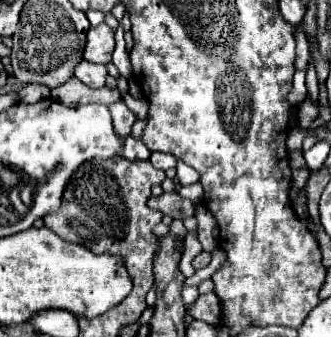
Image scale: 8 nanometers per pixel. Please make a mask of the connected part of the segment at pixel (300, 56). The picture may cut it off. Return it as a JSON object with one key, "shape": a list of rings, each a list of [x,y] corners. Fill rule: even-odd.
{"shape":[[[298,29],[298,33],[296,33],[296,63],[294,63],[294,67],[296,67],[296,69],[306,71],[308,61],[310,61],[310,47],[308,47],[308,39],[306,39],[304,31],[302,31],[302,29]]]}

